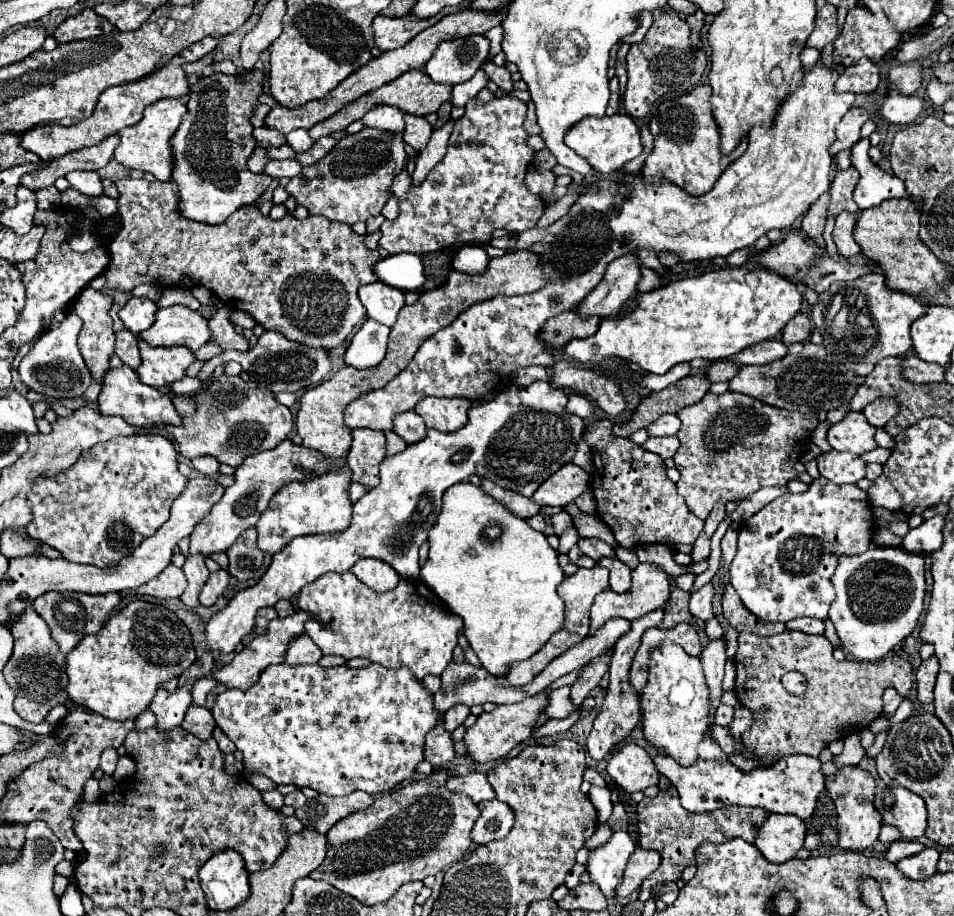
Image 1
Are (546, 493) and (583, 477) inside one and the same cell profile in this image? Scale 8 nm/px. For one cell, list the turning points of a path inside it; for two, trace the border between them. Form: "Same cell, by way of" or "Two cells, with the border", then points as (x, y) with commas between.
Same cell, by way of (552, 491)

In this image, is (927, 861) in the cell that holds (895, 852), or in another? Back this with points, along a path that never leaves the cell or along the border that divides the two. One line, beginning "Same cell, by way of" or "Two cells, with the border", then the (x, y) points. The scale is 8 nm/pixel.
Two cells, with the border (896, 863), (899, 860), (902, 860), (903, 858), (908, 858), (909, 856), (920, 854), (923, 850), (926, 850), (926, 848)

